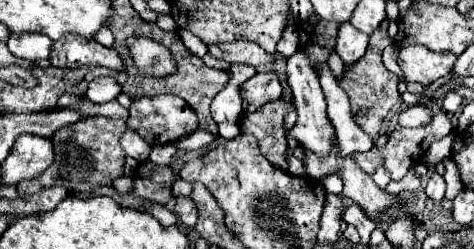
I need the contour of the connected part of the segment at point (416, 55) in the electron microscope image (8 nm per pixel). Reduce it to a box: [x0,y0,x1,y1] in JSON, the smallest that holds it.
[398,45,456,87]

